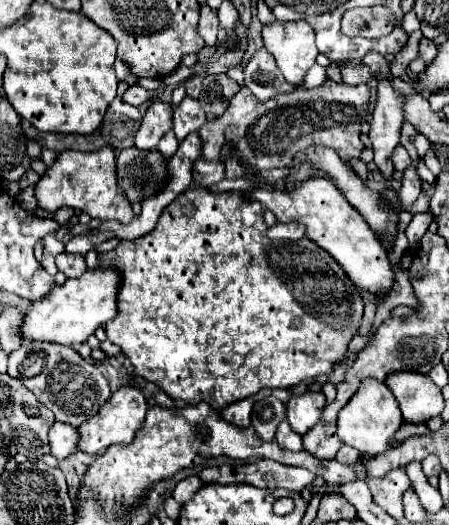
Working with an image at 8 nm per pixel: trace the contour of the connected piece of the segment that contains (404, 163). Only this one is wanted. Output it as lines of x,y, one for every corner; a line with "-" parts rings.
397,145
397,149
393,151
393,167
395,167
395,171
405,171
409,165
411,165
411,157
409,157
409,153
405,151
405,147
403,145

